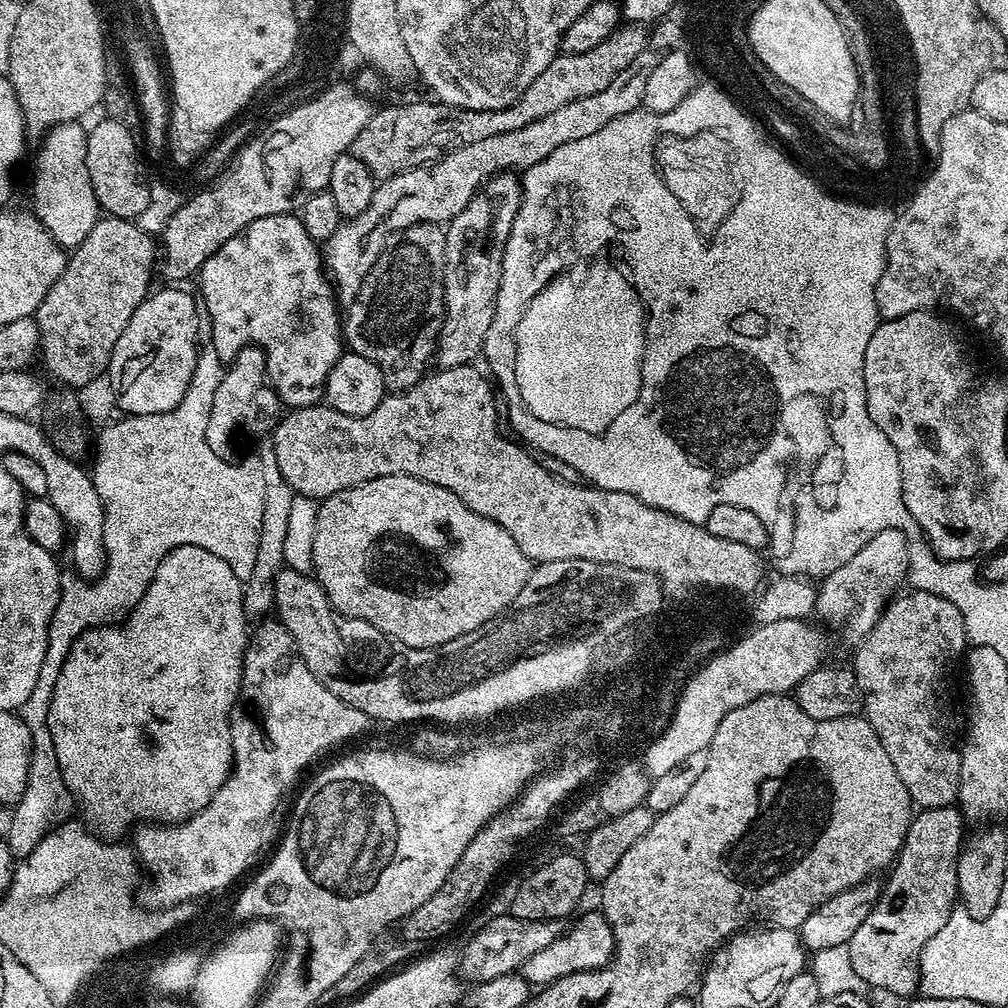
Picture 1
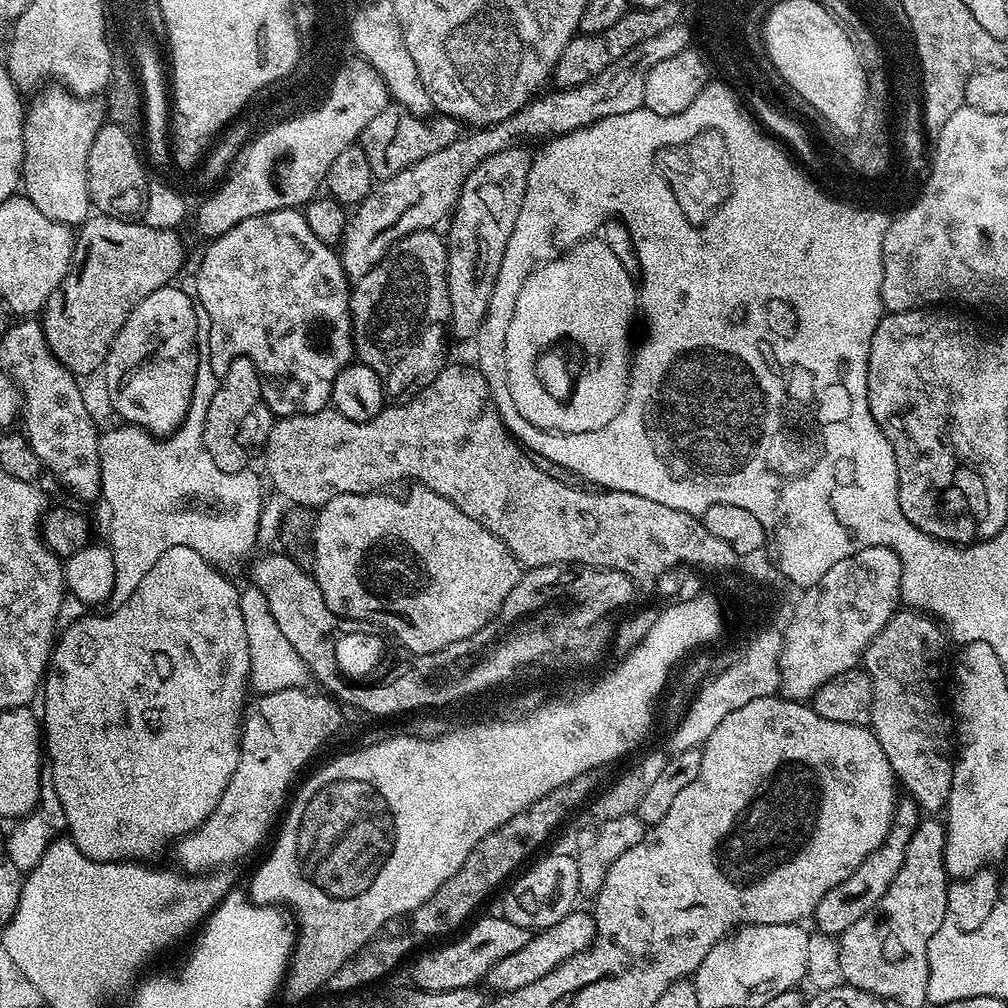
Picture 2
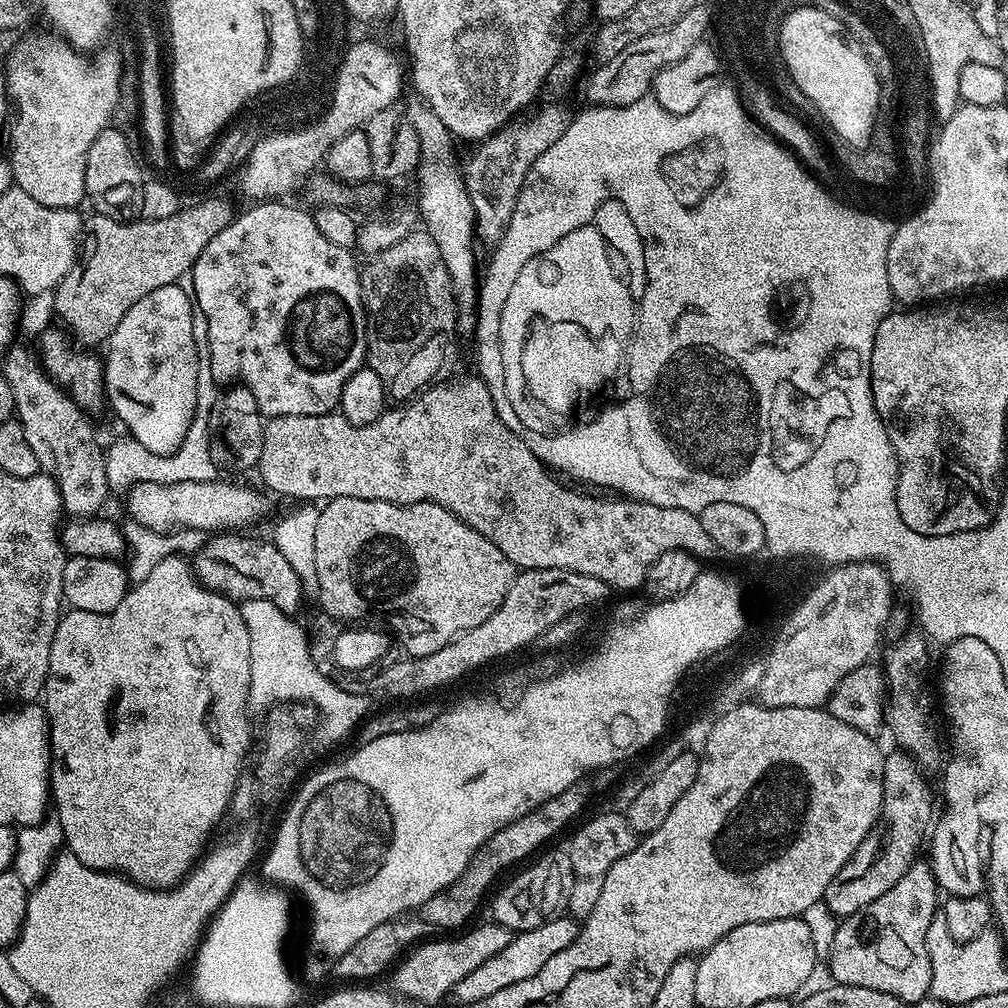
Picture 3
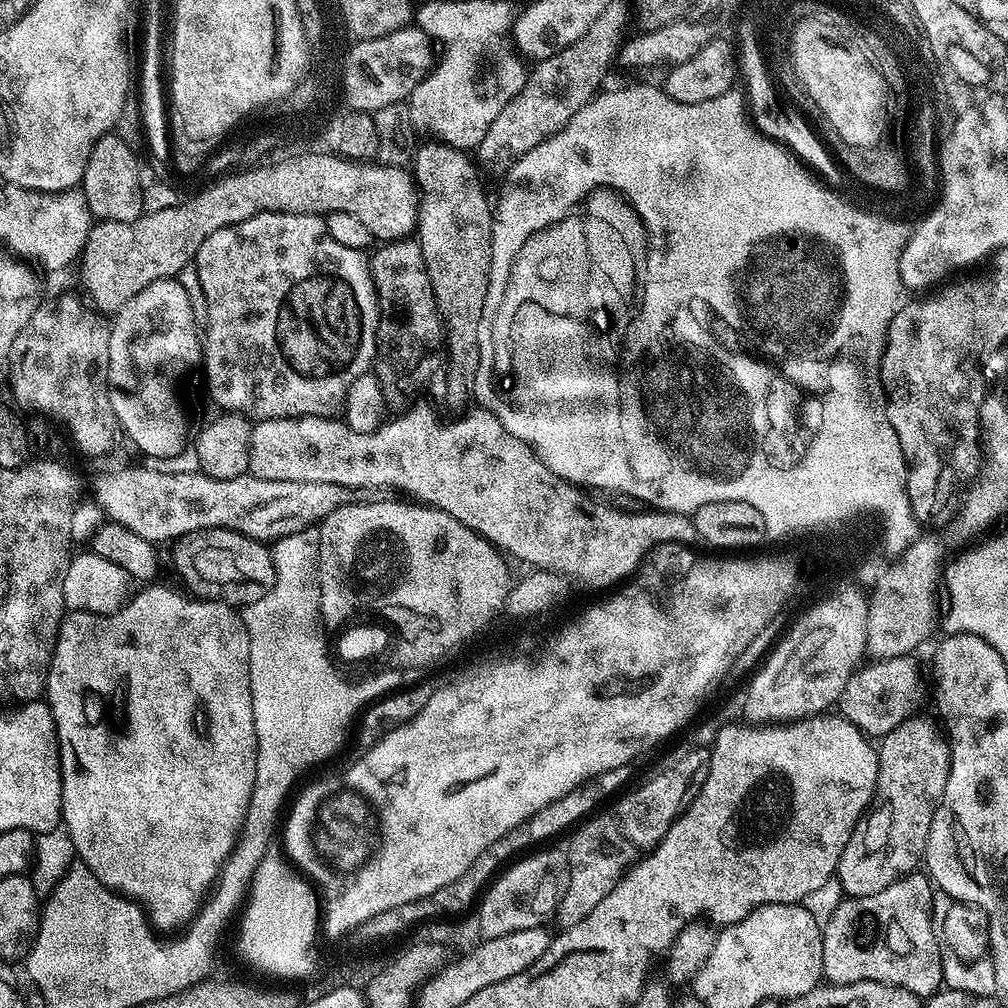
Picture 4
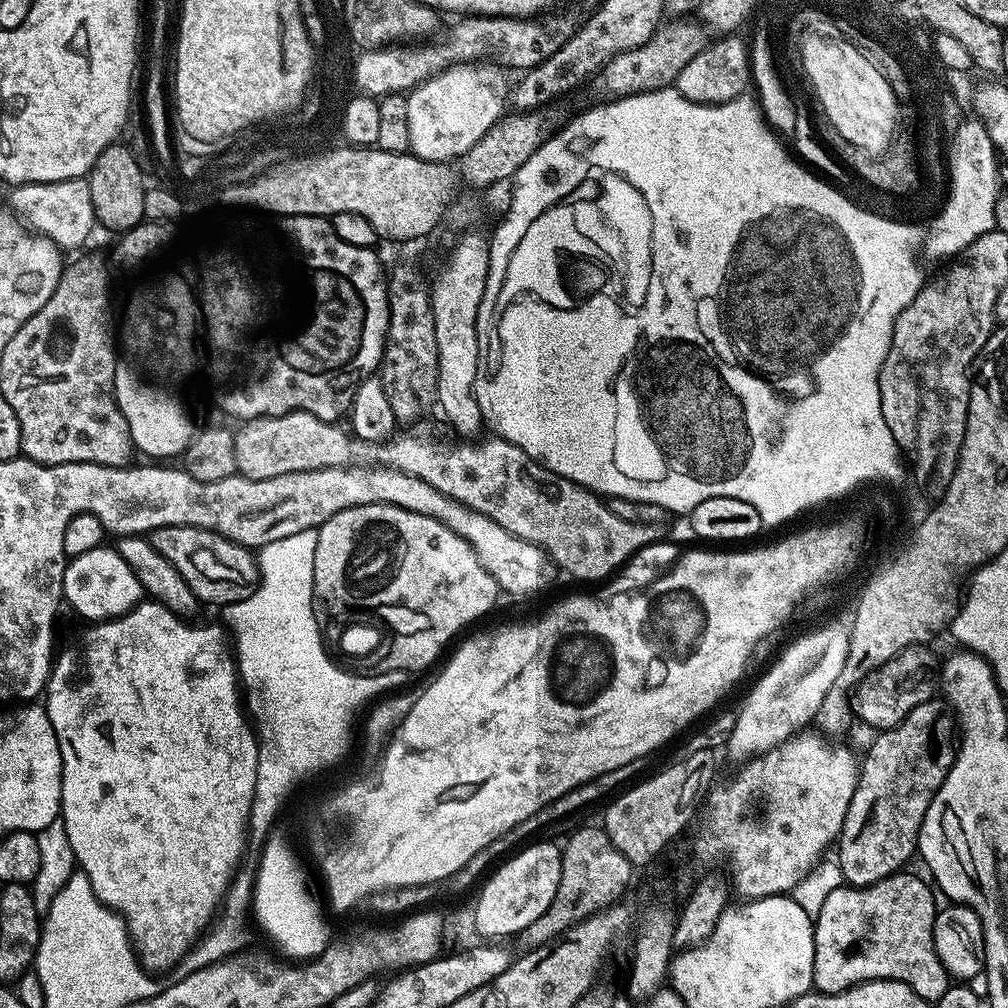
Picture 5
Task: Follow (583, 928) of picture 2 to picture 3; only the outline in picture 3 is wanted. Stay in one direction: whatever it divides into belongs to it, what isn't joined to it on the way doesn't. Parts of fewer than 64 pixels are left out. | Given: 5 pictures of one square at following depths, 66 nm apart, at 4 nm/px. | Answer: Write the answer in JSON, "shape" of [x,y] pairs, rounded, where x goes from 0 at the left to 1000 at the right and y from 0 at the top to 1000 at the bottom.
{"shape":[[[553,907],[538,919],[530,919],[530,923],[511,926],[508,934],[498,942],[494,942],[494,946],[482,950],[478,958],[466,962],[466,966],[462,966],[462,970],[458,970],[452,976],[450,989],[452,988],[454,995],[467,998],[470,994],[478,994],[478,990],[486,990],[486,986],[492,985],[493,982],[502,982],[502,978],[510,978],[510,974],[530,970],[530,966],[534,966],[534,962],[538,962],[538,958],[542,958],[542,954],[546,954],[546,950],[550,950],[554,942],[562,942],[562,938],[569,935],[575,923],[576,918],[566,908]]]}

